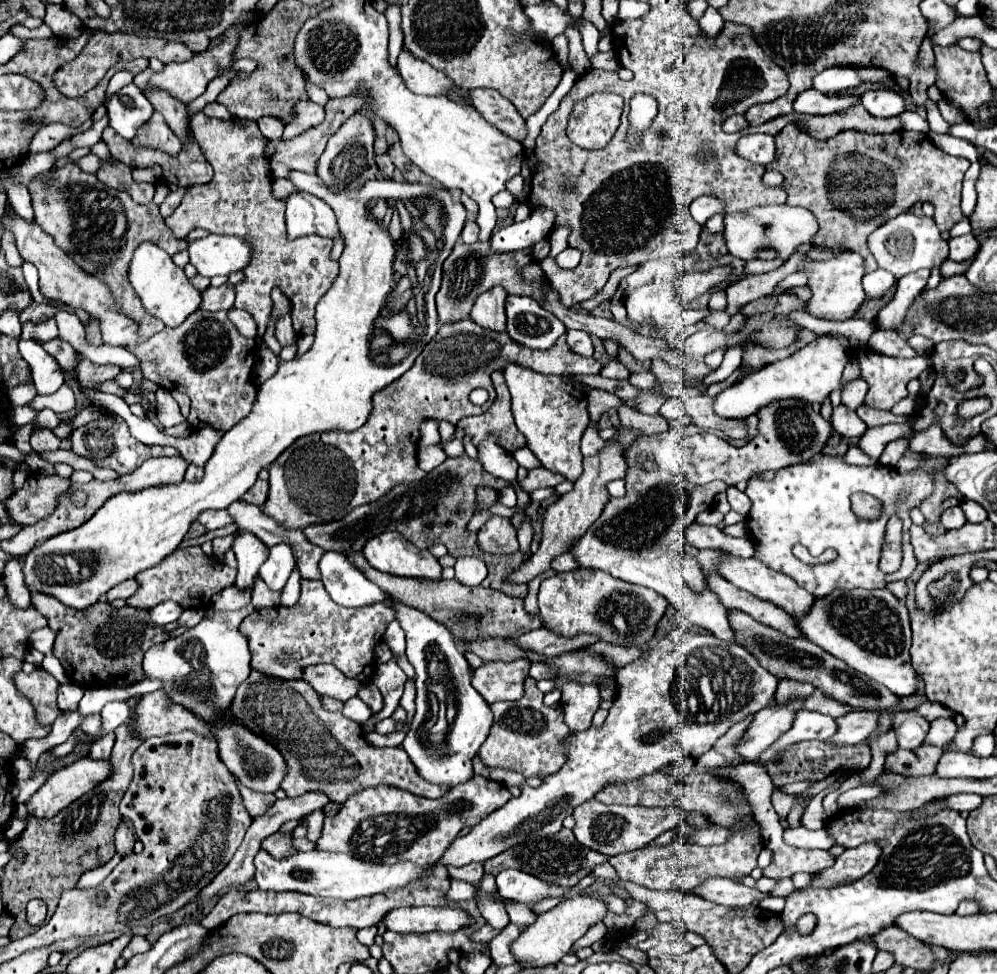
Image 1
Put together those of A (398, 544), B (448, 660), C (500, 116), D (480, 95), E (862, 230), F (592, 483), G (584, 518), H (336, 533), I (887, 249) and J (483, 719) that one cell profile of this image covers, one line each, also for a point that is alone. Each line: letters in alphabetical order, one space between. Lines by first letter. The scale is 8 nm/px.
A
B J
C D
E
F G
H
I

